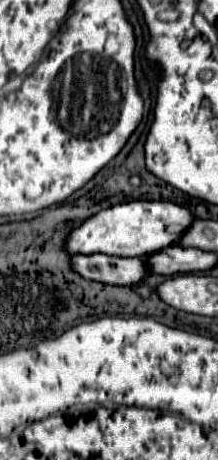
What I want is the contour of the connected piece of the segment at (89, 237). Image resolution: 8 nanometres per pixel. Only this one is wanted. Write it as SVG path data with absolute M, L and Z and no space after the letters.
M130 201L104 209L102 213L96 213L82 225L74 227L66 237L64 249L70 255L104 253L116 257L146 257L148 253L156 253L178 241L184 229L190 227L192 219L194 217L188 209L168 201Z

